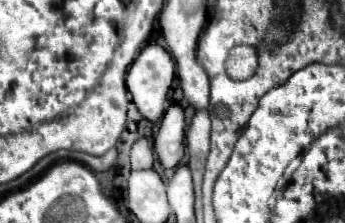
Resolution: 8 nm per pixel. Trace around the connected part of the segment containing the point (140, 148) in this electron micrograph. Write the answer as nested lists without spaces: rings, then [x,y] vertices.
[[[147,138],[137,140],[131,148],[131,170],[149,170],[153,168],[153,150]]]

